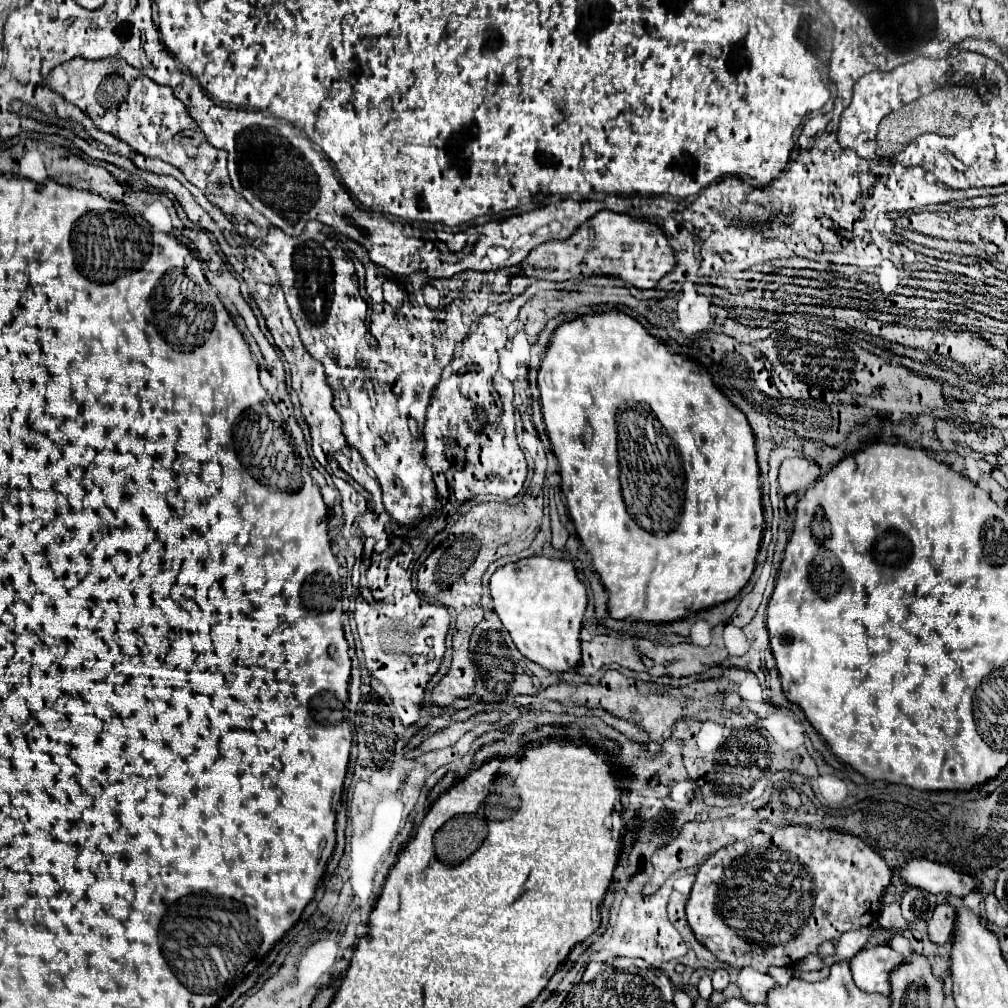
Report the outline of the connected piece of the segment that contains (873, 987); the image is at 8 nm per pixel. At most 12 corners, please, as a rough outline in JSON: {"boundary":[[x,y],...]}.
{"boundary":[[866,945],[850,959],[854,983],[890,995],[888,973],[904,959],[888,945]]}

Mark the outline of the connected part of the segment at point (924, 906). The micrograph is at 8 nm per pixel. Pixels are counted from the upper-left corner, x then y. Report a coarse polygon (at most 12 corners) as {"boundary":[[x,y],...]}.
{"boundary":[[912,887],[902,899],[906,921],[928,921],[944,903],[944,895],[932,895]]}

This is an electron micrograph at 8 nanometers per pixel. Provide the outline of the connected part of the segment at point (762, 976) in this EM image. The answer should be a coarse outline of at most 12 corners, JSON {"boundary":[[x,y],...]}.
{"boundary":[[752,967],[738,971],[738,989],[748,1003],[764,1003],[776,985]]}

